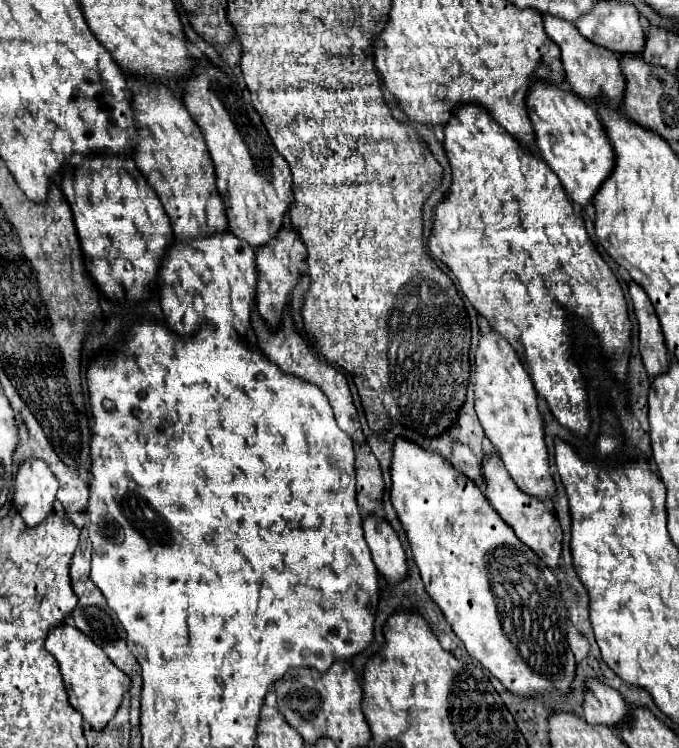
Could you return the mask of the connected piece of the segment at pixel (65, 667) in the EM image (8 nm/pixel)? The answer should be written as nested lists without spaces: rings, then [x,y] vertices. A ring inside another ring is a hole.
[[[62,624],[52,628],[46,638],[46,650],[56,658],[60,666],[70,704],[94,730],[102,730],[116,714],[122,696],[128,692],[130,678],[110,662],[110,658],[104,654],[104,650],[100,650],[100,646],[92,642],[92,638],[88,638],[74,626]]]

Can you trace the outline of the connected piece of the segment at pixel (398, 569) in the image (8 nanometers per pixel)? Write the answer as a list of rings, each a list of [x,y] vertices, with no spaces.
[[[376,514],[364,516],[364,538],[376,568],[386,580],[398,582],[406,574],[406,556],[392,526]]]

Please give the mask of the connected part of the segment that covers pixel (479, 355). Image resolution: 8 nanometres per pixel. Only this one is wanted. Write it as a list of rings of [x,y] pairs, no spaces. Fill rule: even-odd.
[[[490,332],[490,336],[480,336],[478,350],[474,356],[474,372],[476,414],[486,436],[496,446],[508,474],[526,494],[538,498],[552,498],[554,482],[548,470],[548,450],[544,444],[542,416],[538,412],[536,390],[518,354],[496,332]]]

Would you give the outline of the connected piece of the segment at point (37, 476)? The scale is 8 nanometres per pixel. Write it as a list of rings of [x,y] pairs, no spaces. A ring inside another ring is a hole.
[[[28,460],[20,466],[14,486],[14,508],[28,528],[38,526],[54,512],[58,482],[50,468],[40,460]]]

